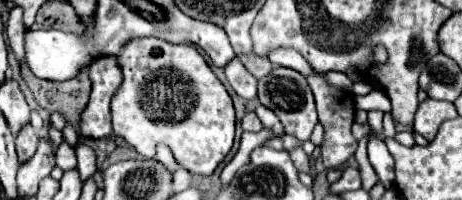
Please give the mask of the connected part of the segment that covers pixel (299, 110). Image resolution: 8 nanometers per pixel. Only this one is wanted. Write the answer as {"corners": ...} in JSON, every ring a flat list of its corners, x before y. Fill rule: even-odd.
{"corners":[[274,68,268,76,258,80,258,100,262,106,270,108,280,122,284,124,286,134,298,138,300,142,306,142,314,130,314,126,318,124,318,116,316,116,316,106,314,106,314,96,312,90,306,84,306,76,302,76,296,70,288,70,288,68]]}

